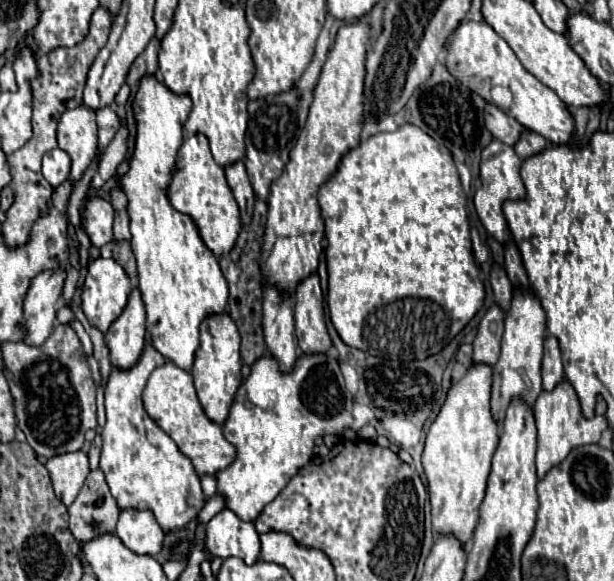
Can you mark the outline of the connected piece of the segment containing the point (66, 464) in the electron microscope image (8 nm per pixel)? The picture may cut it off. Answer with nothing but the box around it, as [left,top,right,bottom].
[45,450,89,506]

